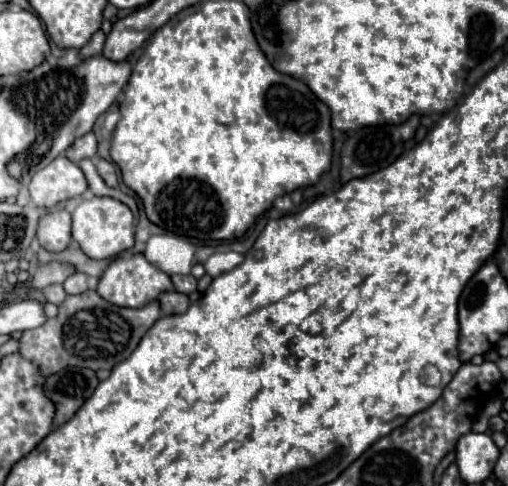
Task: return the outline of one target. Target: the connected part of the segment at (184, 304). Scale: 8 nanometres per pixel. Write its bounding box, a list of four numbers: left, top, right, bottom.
[158,291,190,315]

